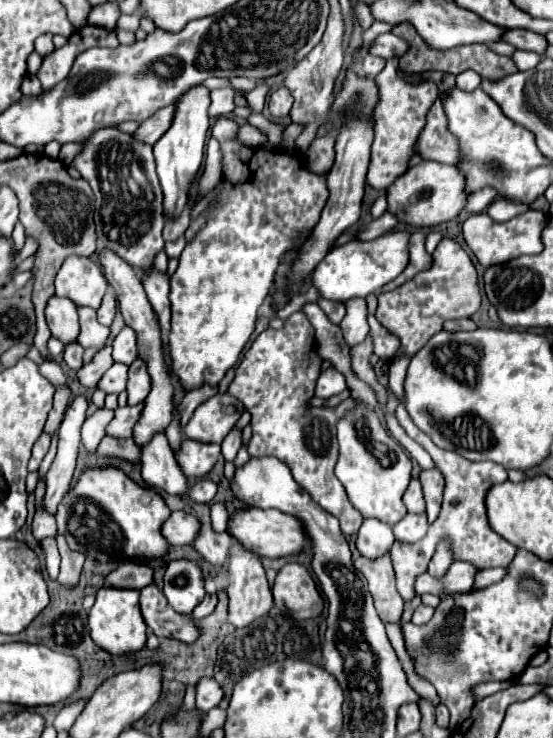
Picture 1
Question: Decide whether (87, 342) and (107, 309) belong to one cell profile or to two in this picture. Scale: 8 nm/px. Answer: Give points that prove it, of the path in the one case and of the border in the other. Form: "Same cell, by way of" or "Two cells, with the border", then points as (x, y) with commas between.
Two cells, with the border (97, 310), (98, 321), (103, 326), (110, 326)

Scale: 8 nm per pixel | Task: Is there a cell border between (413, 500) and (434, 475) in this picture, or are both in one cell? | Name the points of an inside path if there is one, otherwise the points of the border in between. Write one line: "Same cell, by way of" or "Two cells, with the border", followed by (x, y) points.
Two cells, with the border (419, 479), (421, 483), (422, 493), (424, 496), (424, 501), (426, 504), (425, 512)

